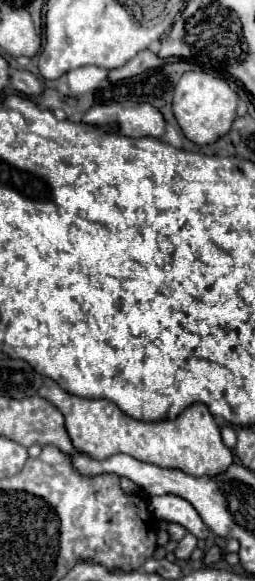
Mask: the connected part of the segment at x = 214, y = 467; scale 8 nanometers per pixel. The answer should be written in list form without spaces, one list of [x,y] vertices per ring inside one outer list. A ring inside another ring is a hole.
[[[45,378],[45,386],[41,386],[39,396],[53,402],[65,414],[65,426],[75,448],[93,458],[109,458],[109,454],[125,452],[133,454],[133,458],[141,458],[143,462],[179,468],[187,474],[217,474],[227,470],[233,462],[233,452],[221,442],[215,418],[201,402],[185,408],[175,420],[141,422],[121,412],[109,400],[87,400],[69,392],[65,396],[65,390],[51,378]]]

